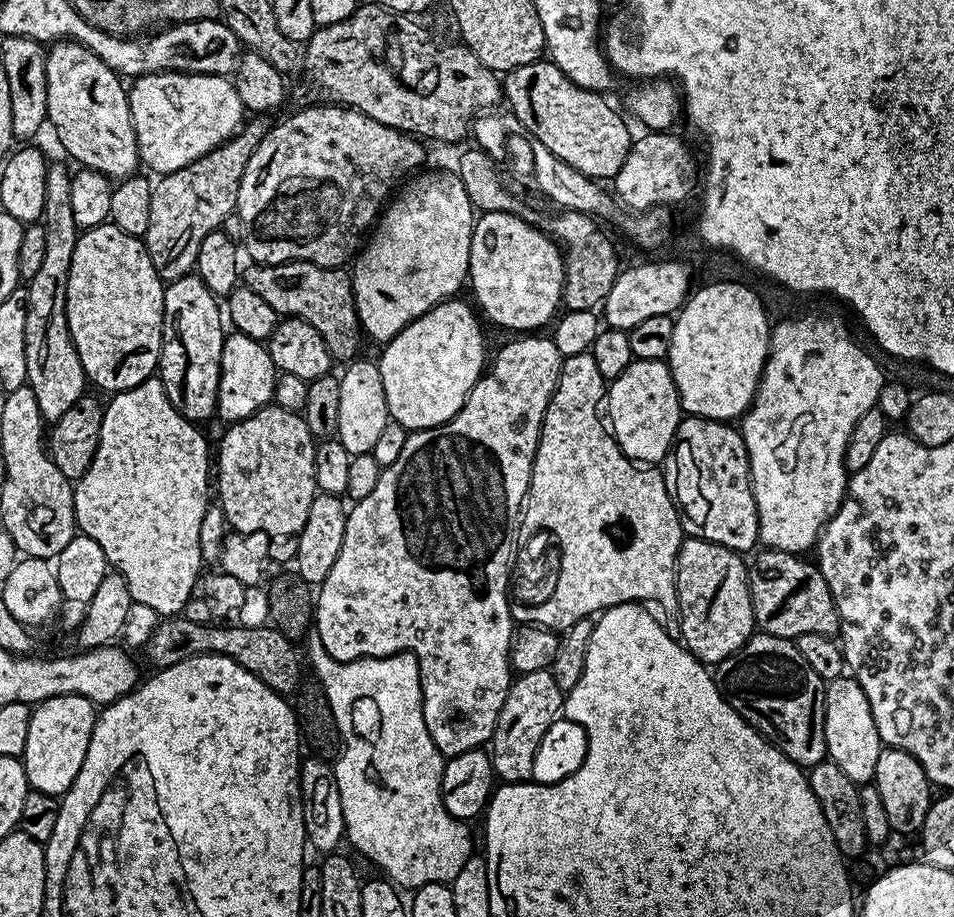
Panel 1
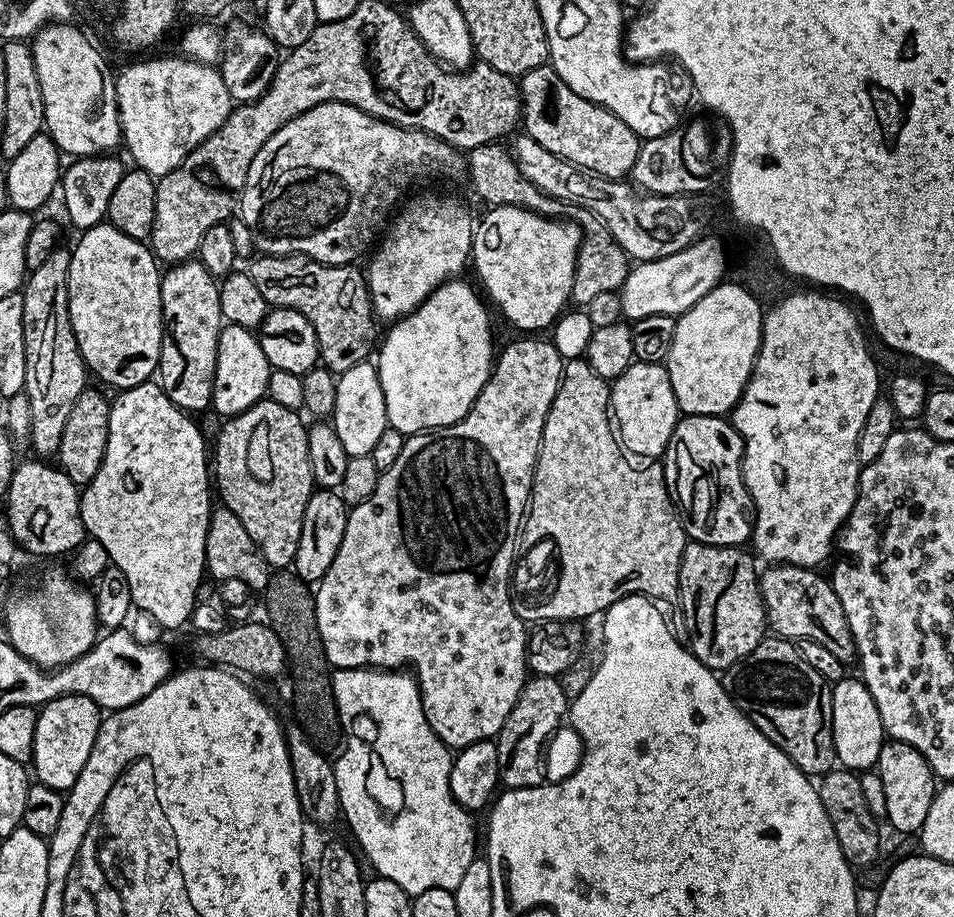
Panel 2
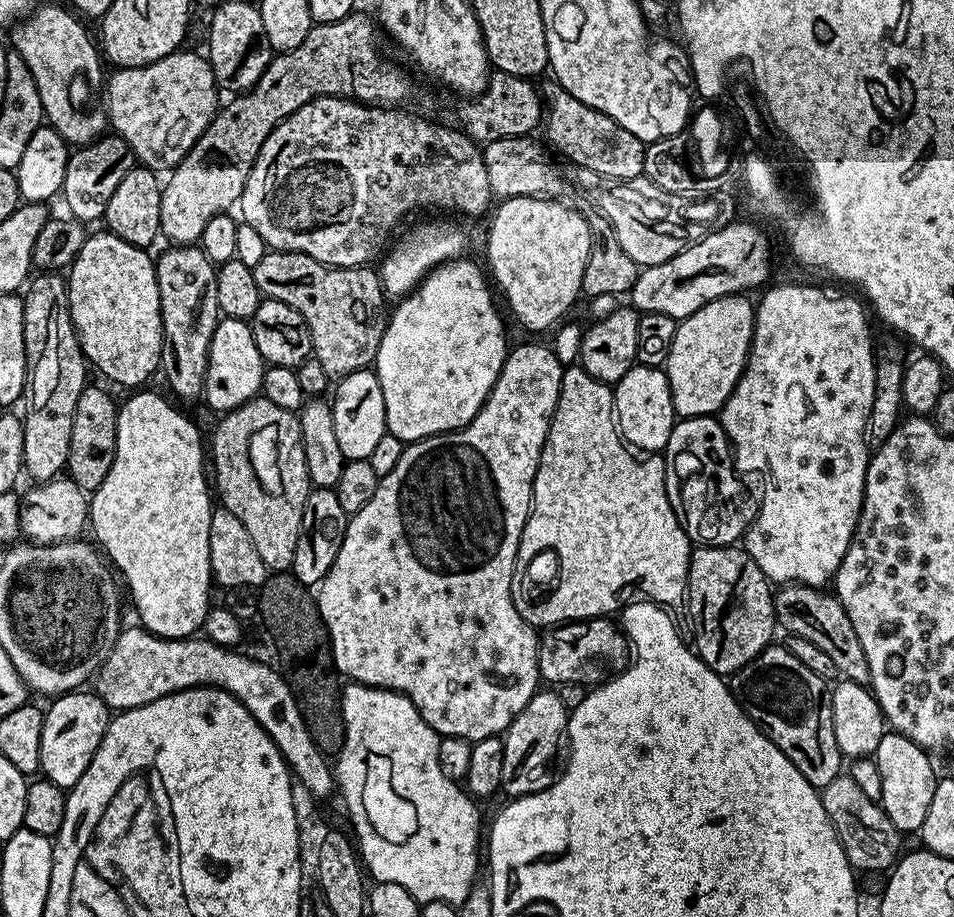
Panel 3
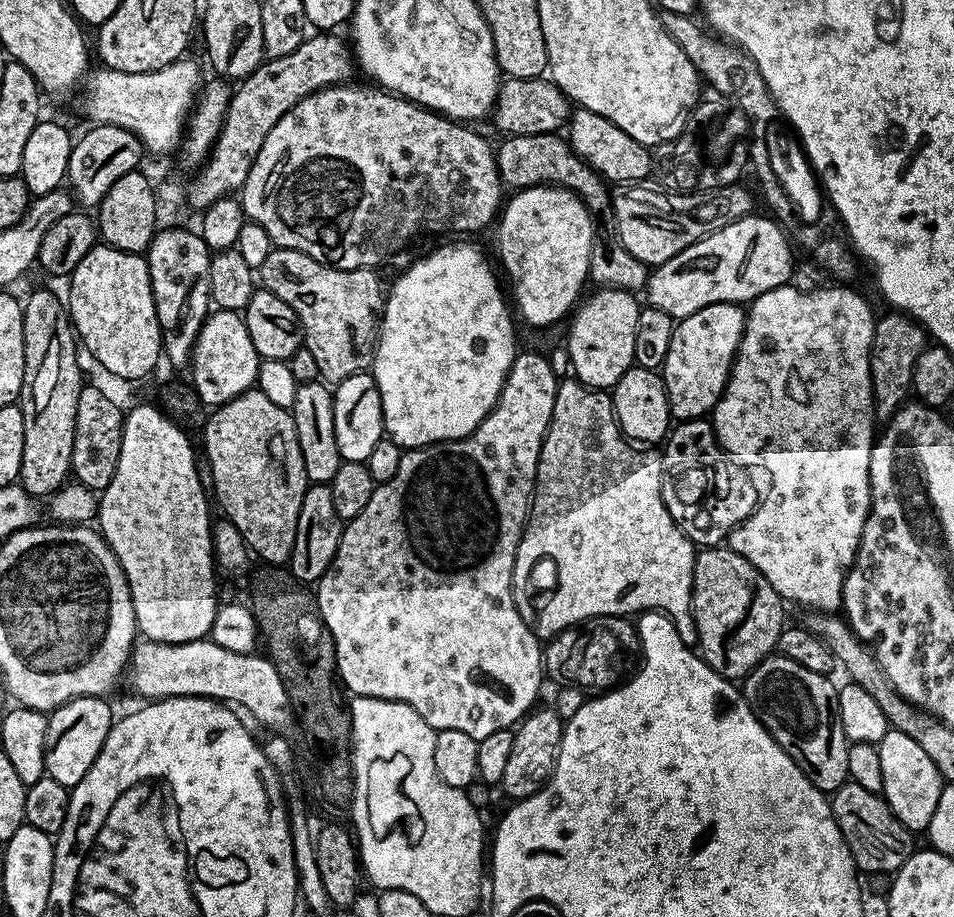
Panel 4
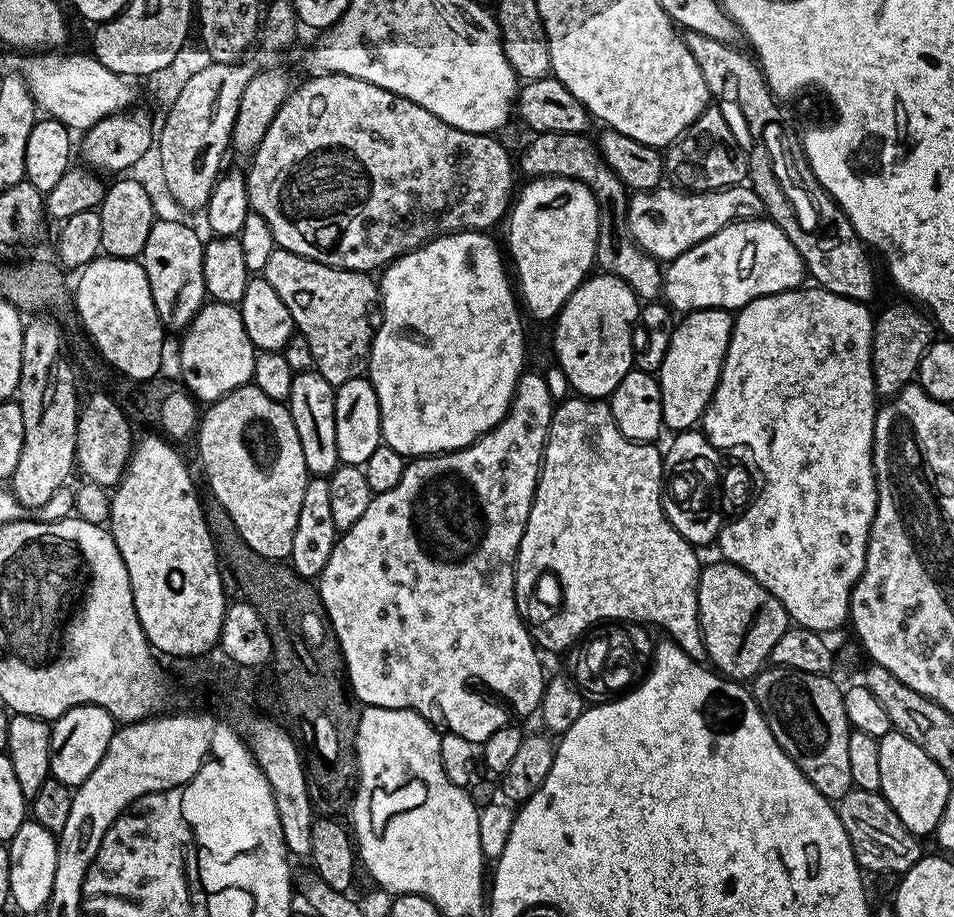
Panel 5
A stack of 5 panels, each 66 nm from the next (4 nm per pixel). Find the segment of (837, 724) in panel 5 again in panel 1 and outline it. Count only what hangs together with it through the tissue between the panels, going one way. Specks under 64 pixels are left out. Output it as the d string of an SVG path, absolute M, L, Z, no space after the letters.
M757 631L734 654L730 654L730 658L715 665L714 679L728 699L728 705L783 756L788 756L805 770L811 770L826 760L826 682L814 674L796 643Z

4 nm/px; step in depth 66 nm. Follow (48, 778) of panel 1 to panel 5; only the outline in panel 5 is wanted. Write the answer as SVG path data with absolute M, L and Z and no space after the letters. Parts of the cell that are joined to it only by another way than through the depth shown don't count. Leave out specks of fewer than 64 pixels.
M83 704L71 708L50 724L50 762L48 771L51 779L62 782L67 788L76 789L102 762L102 754L106 754L106 746L110 746L110 738L115 735L117 721L105 708L96 704Z

